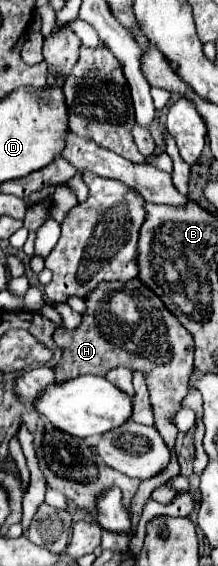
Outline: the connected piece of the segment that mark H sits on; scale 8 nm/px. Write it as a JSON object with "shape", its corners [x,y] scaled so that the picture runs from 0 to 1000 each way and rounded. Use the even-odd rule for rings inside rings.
{"shape":[[[628,491],[592,502],[472,502],[427,516],[427,523],[390,527],[399,555],[381,555],[381,569],[353,583],[252,583],[243,604],[280,615],[289,629],[252,647],[252,671],[289,675],[381,661],[482,664],[528,647],[573,647],[601,657],[656,657],[683,686],[683,707],[711,735],[711,756],[784,795],[775,820],[702,845],[638,855],[601,894],[601,951],[628,940],[628,926],[647,915],[647,901],[665,887],[693,880],[693,869],[766,852],[775,845],[821,837],[812,802],[803,802],[803,774],[812,756],[784,739],[830,724],[830,710],[867,693],[867,657],[885,654],[885,597],[821,572],[821,565],[766,551],[739,530],[683,516]]]}

